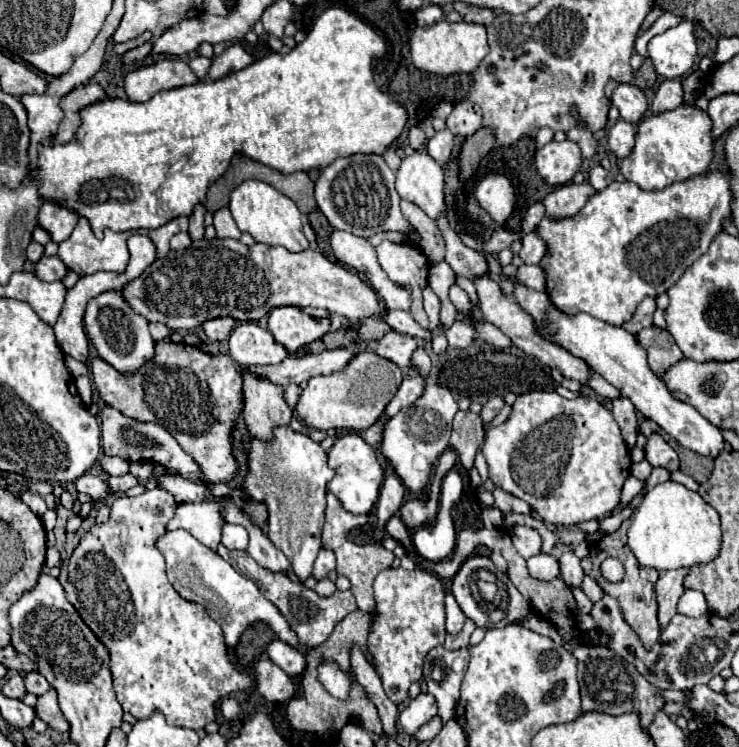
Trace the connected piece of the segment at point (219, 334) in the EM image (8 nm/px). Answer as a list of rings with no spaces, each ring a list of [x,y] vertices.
[[[216,318],[216,320],[204,322],[202,328],[204,328],[206,336],[208,336],[212,342],[220,342],[220,340],[224,340],[224,338],[230,336],[234,324],[236,324],[236,322],[234,322],[232,318]]]

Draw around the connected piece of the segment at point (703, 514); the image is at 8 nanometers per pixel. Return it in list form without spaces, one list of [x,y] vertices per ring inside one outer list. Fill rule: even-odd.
[[[672,480],[654,486],[646,494],[640,508],[632,514],[632,524],[628,528],[628,546],[638,564],[656,568],[658,572],[712,562],[720,552],[720,544],[722,532],[718,512],[706,504],[698,492]]]

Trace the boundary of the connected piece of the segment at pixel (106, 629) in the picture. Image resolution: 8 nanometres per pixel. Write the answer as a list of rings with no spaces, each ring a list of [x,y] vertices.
[[[162,488],[146,490],[134,498],[116,498],[110,520],[106,524],[94,524],[70,556],[68,582],[72,594],[68,600],[92,632],[106,644],[116,698],[124,712],[130,712],[136,720],[162,712],[166,724],[200,730],[214,720],[216,702],[220,698],[252,688],[254,680],[250,674],[240,672],[230,664],[220,626],[214,620],[208,620],[204,608],[184,600],[166,578],[164,556],[156,548],[156,540],[166,532],[166,524],[174,516],[174,510],[176,500]]]

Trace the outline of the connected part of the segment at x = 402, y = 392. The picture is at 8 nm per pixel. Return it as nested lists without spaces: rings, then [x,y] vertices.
[[[412,368],[406,370],[404,374],[404,382],[400,384],[396,396],[390,400],[390,404],[386,406],[386,416],[394,416],[398,414],[402,408],[406,408],[408,404],[412,404],[416,398],[422,396],[424,392],[424,380],[416,380],[416,376],[412,376]]]

